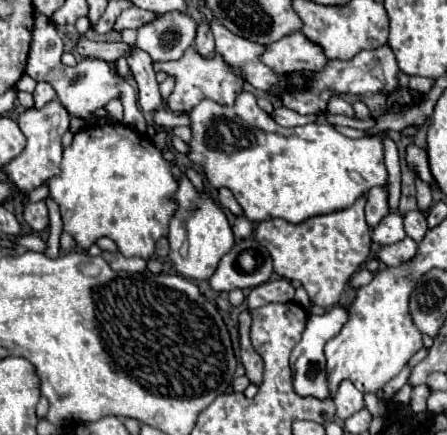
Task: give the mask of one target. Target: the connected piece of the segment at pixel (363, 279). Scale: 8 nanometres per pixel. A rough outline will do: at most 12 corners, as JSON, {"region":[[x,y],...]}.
{"region":[[360,269],[352,275],[350,287],[370,283],[372,275],[368,269]]}

